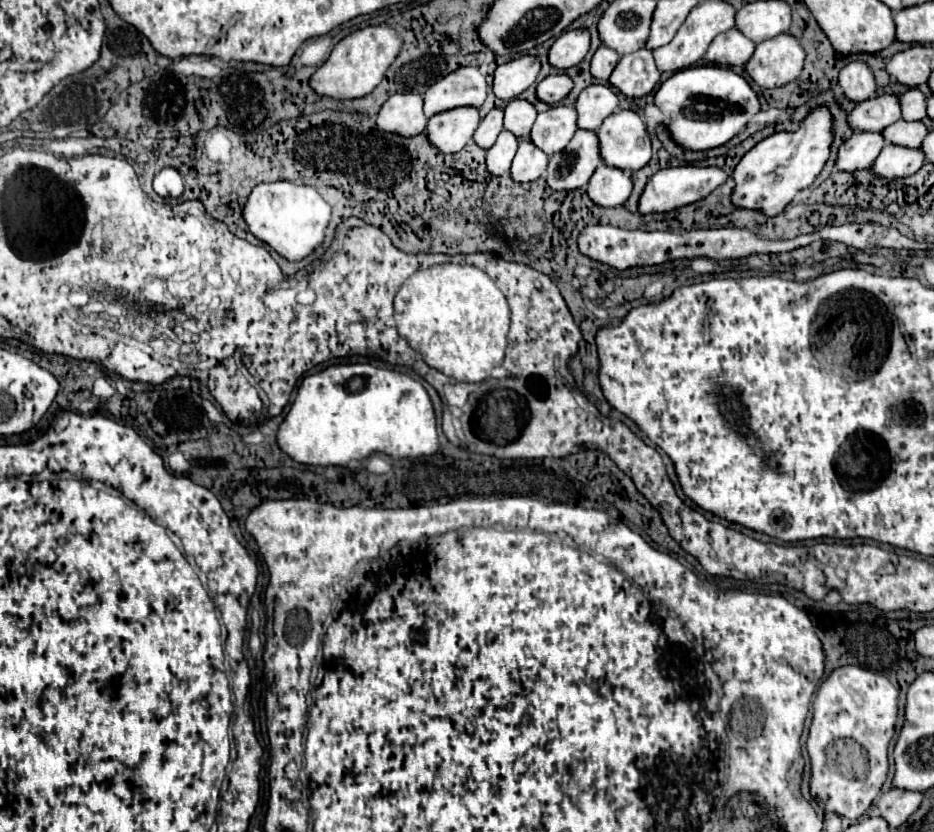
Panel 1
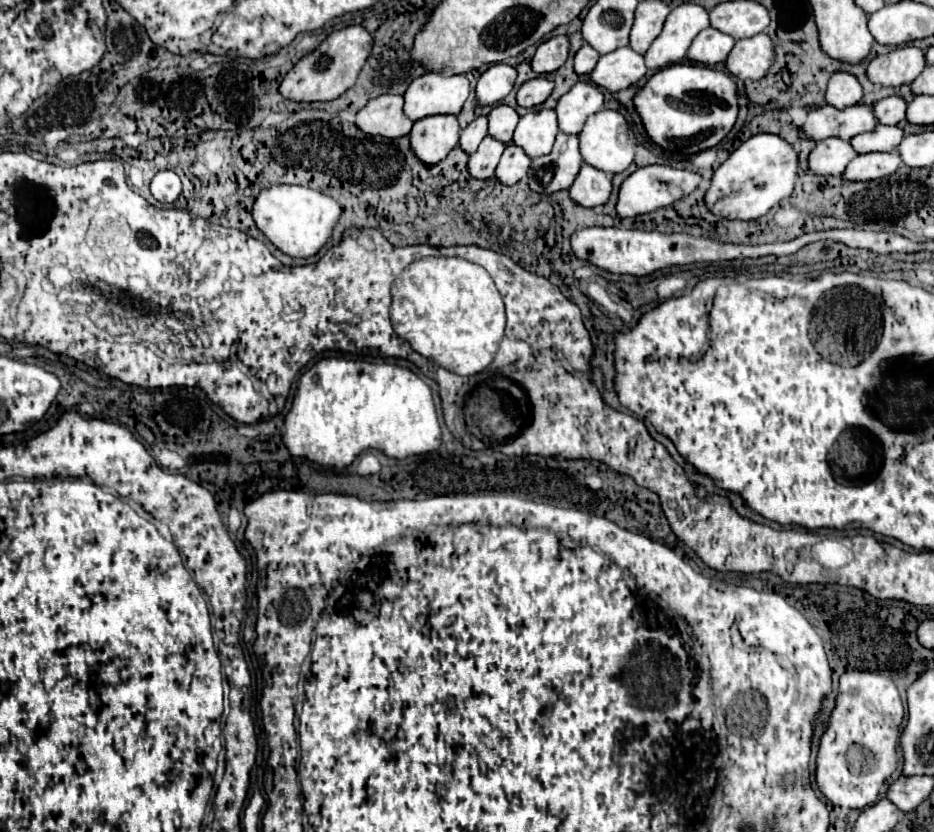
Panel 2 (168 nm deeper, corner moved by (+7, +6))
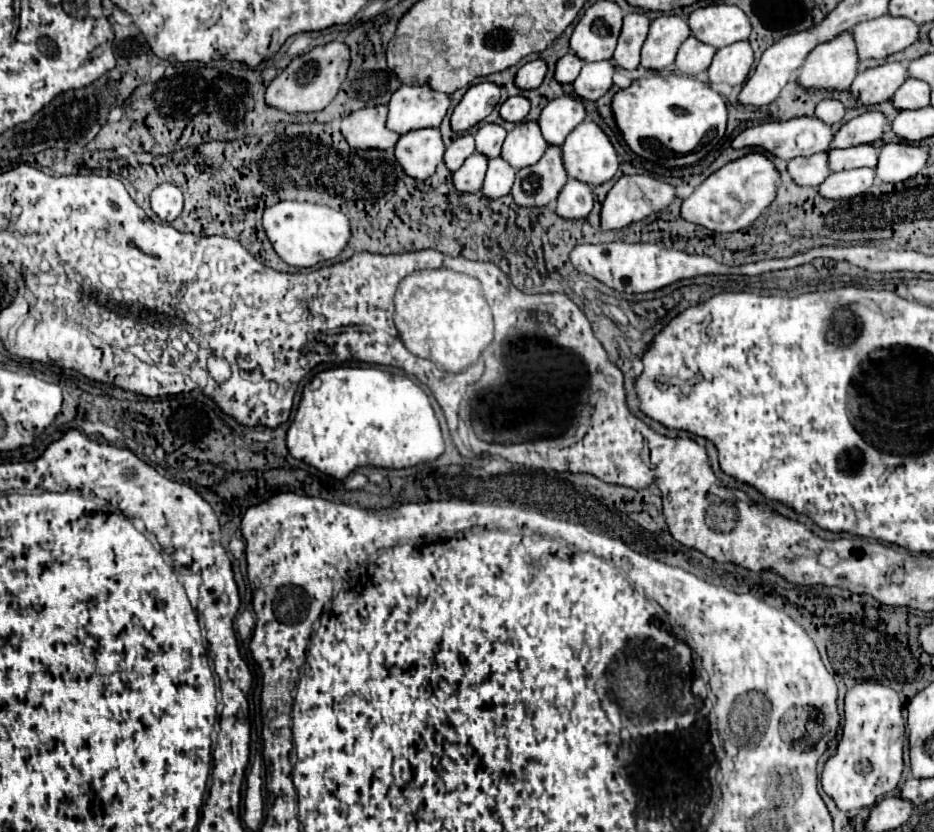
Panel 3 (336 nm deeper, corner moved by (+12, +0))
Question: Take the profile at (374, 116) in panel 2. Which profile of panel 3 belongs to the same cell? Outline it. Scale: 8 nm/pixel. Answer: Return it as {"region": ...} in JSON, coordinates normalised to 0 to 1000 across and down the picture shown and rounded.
{"region":[[[395,127],[376,135],[365,147],[365,161],[376,178],[423,178],[427,161],[412,151],[414,127]]]}

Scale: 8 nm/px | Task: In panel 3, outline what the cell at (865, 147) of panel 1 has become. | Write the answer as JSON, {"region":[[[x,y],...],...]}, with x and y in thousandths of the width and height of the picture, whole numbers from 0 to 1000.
{"region":[[[877,183],[864,190],[849,190],[843,200],[849,216],[858,224],[877,224],[888,209],[888,185]]]}

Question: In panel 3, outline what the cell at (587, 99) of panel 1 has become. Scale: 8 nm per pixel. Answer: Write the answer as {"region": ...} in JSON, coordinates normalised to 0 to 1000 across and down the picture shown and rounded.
{"region":[[[599,115],[594,120],[590,120],[579,139],[577,139],[577,151],[581,159],[581,166],[586,168],[586,173],[603,173],[607,161],[611,161],[628,139],[626,132],[626,123],[618,115]]]}

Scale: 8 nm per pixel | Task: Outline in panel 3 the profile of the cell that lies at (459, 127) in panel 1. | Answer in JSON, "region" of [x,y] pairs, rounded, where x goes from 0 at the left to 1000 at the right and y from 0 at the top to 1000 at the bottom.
{"region":[[[451,154],[431,161],[423,175],[423,190],[440,214],[455,216],[474,195],[476,173],[470,154]]]}

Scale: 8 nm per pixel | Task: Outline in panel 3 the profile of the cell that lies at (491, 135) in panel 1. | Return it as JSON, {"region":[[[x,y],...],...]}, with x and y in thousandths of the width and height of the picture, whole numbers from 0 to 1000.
{"region":[[[504,161],[491,163],[476,183],[476,200],[487,207],[496,200],[496,195],[509,183],[509,166]]]}

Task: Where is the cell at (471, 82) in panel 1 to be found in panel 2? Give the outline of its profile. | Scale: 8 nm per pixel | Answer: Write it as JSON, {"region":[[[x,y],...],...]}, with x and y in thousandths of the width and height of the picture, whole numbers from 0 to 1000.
{"region":[[[456,87],[433,111],[433,137],[441,147],[467,137],[490,137],[501,113],[503,101],[497,89],[473,91],[469,87]]]}

